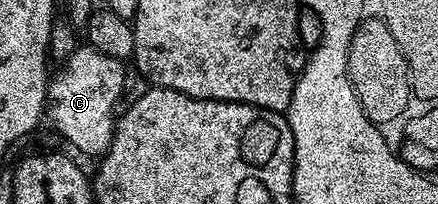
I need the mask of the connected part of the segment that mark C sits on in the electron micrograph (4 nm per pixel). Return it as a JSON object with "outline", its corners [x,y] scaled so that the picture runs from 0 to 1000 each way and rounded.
{"outline":[[[192,211],[174,235],[160,270],[155,299],[135,324],[137,338],[116,363],[110,402],[110,485],[105,500],[107,588],[128,608],[128,632],[176,730],[212,779],[226,775],[247,735],[256,696],[256,642],[260,627],[260,559],[267,549],[265,510],[283,456],[283,338],[267,284],[251,270],[233,270],[233,250],[210,235]]]}

